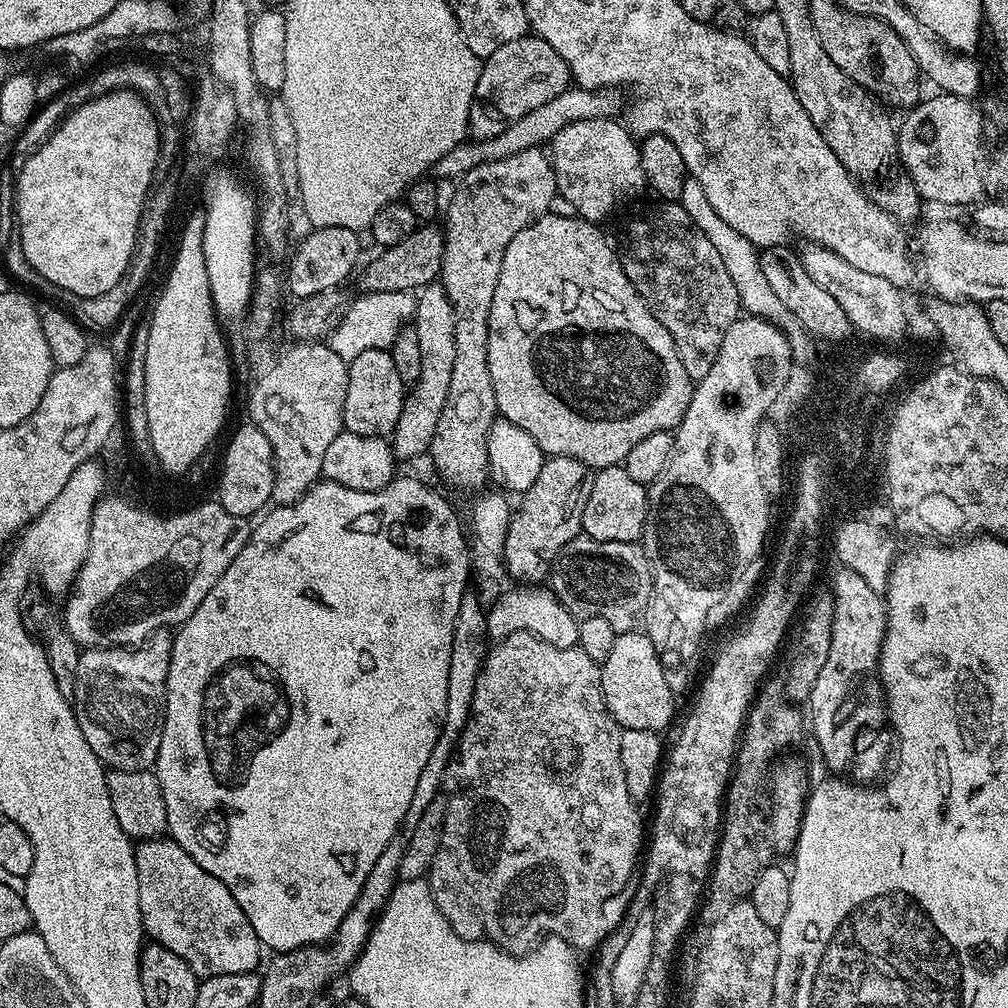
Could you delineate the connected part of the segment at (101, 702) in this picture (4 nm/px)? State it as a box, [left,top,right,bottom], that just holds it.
[74,630,173,772]

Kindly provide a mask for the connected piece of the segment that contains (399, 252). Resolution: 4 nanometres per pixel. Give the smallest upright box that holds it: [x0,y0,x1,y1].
[359,222,444,292]

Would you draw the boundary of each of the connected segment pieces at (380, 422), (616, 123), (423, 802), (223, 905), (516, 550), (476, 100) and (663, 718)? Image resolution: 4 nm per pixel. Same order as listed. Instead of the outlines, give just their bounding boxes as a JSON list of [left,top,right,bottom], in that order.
[[345,349,406,437],[550,118,646,222],[402,594,490,834],[135,838,262,978],[502,456,593,582],[469,34,572,141],[600,630,677,733]]

